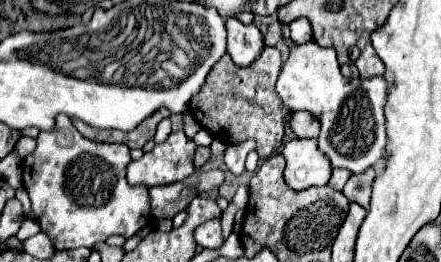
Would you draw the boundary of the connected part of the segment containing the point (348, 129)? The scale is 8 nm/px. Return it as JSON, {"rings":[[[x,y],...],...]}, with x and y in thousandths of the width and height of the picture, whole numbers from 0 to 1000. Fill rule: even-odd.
{"rings":[[[717,160],[662,176],[649,244],[626,313],[626,351],[644,405],[658,420],[703,420],[730,473],[721,519],[721,565],[744,595],[753,641],[785,641],[798,664],[816,664],[839,634],[853,634],[871,595],[875,489],[871,489],[871,389],[875,313],[866,290],[839,302],[791,302],[771,282],[771,244],[757,183],[730,183]],[[803,351],[839,397],[803,397]],[[794,374],[794,382],[785,382]]]}

